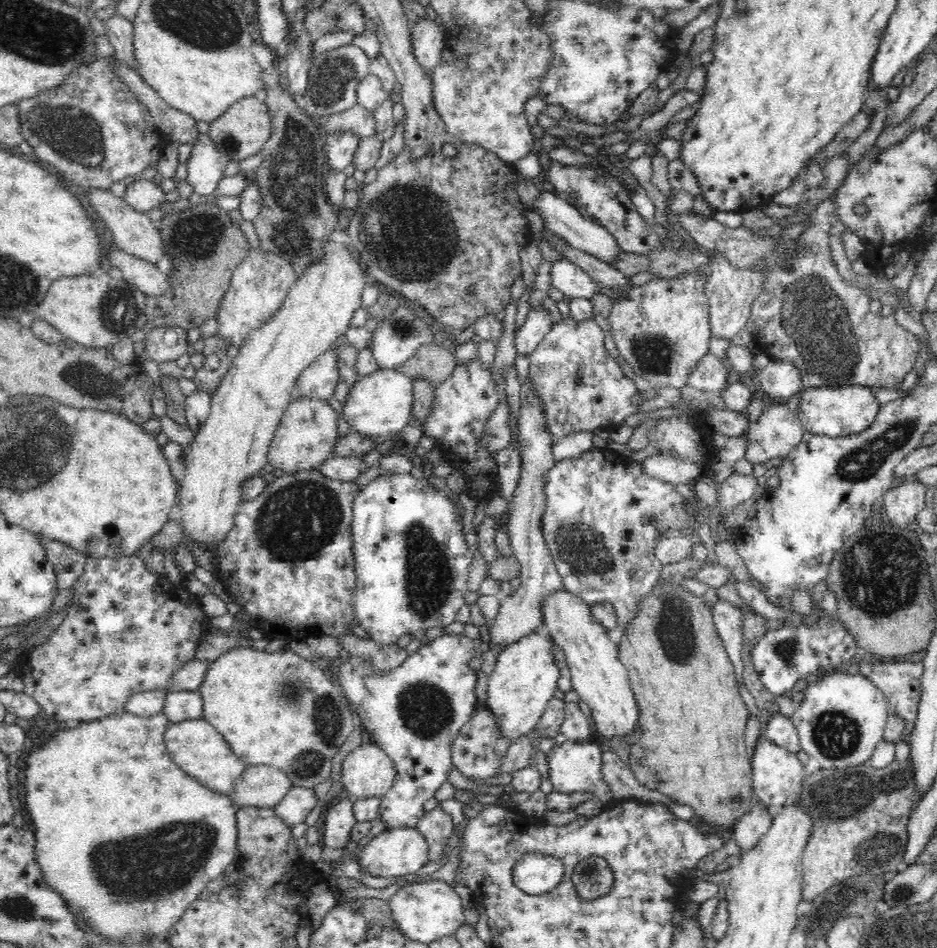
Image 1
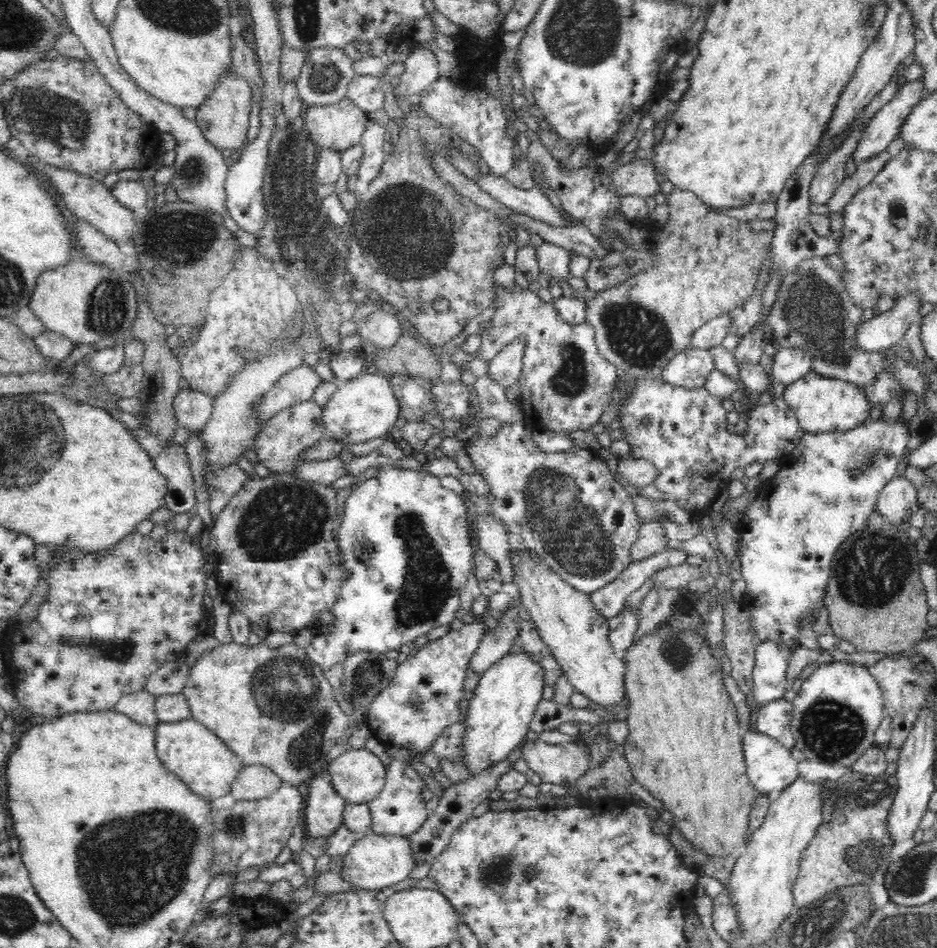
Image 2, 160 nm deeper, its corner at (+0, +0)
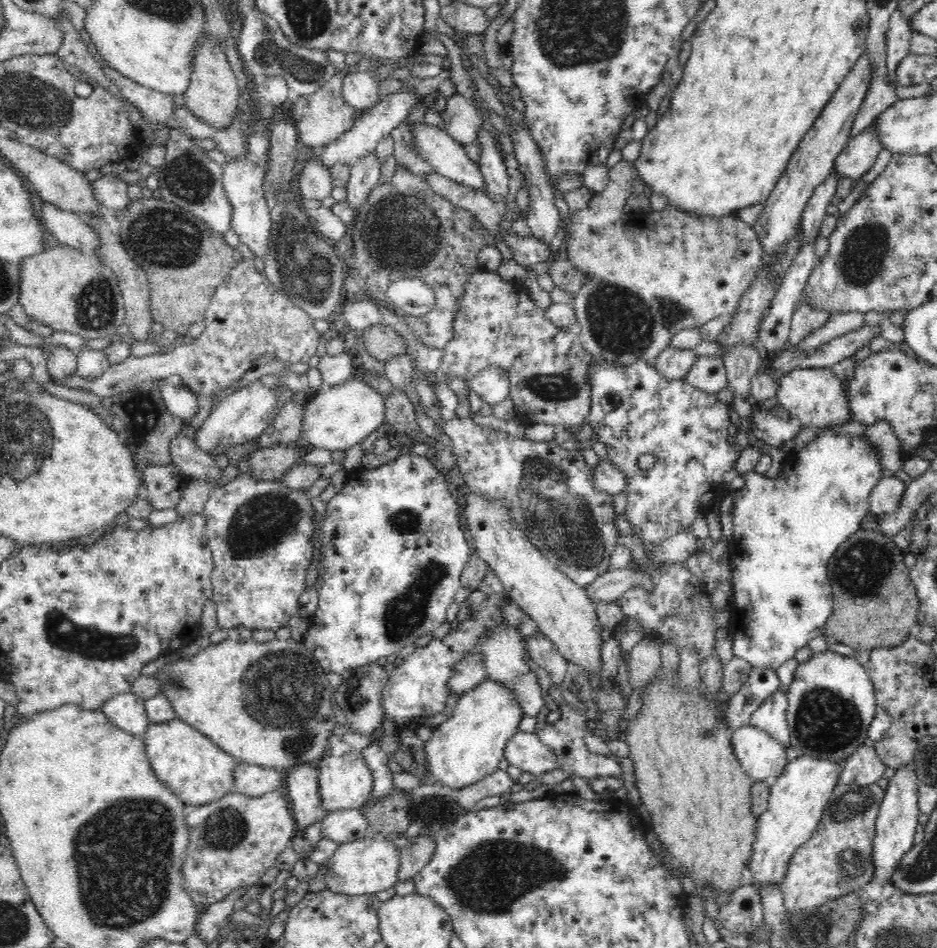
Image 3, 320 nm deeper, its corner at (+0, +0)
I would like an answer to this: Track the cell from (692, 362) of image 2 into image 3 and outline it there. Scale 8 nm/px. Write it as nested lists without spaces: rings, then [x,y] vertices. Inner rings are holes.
[[[668,348],[656,362],[655,367],[668,380],[686,381],[688,372],[698,361],[696,350]]]

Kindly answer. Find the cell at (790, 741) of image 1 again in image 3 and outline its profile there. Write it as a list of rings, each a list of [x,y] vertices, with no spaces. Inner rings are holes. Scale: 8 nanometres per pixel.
[[[778,691],[752,714],[750,724],[767,732],[774,740],[788,747],[790,731],[787,727],[787,708],[787,693]]]

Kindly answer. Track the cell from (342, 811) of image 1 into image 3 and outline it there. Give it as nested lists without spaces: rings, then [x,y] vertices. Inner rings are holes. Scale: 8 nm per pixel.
[[[299,765],[284,774],[284,790],[292,805],[299,830],[321,823],[328,816],[320,791],[318,767]]]

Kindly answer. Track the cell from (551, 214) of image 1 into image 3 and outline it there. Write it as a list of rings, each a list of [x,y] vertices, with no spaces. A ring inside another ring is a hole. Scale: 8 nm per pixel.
[[[410,120],[410,123],[420,153],[436,167],[438,173],[458,184],[488,193],[479,163],[468,157],[462,143],[458,143],[448,132],[424,121],[414,123]]]

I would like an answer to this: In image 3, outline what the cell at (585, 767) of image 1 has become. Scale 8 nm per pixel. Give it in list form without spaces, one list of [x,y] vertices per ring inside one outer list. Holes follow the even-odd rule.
[[[517,733],[508,743],[505,758],[511,766],[530,772],[534,777],[550,772],[565,772],[558,755],[544,745],[536,733]]]

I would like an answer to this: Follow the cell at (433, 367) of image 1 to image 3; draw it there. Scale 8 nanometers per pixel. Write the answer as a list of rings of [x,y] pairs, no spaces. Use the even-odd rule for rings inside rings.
[[[374,326],[364,332],[364,345],[370,356],[380,363],[388,363],[400,356],[409,355],[409,346],[394,328]]]

